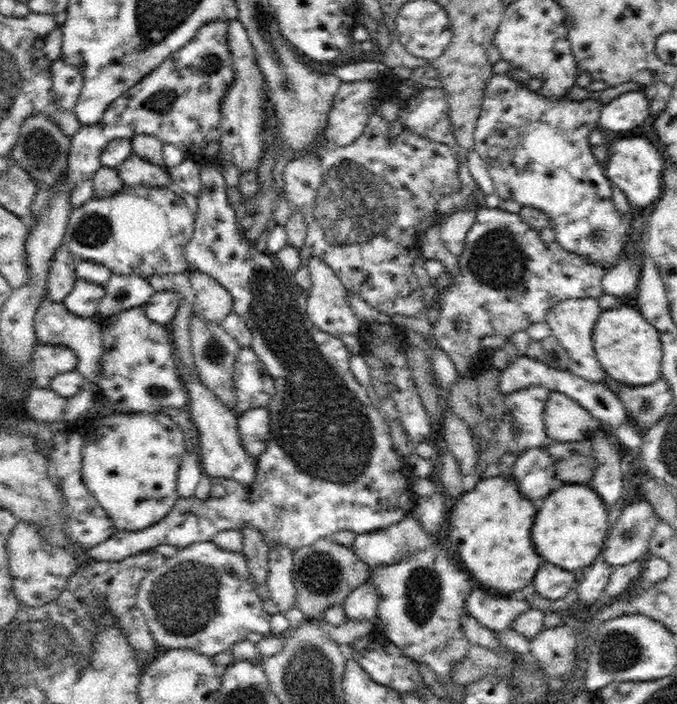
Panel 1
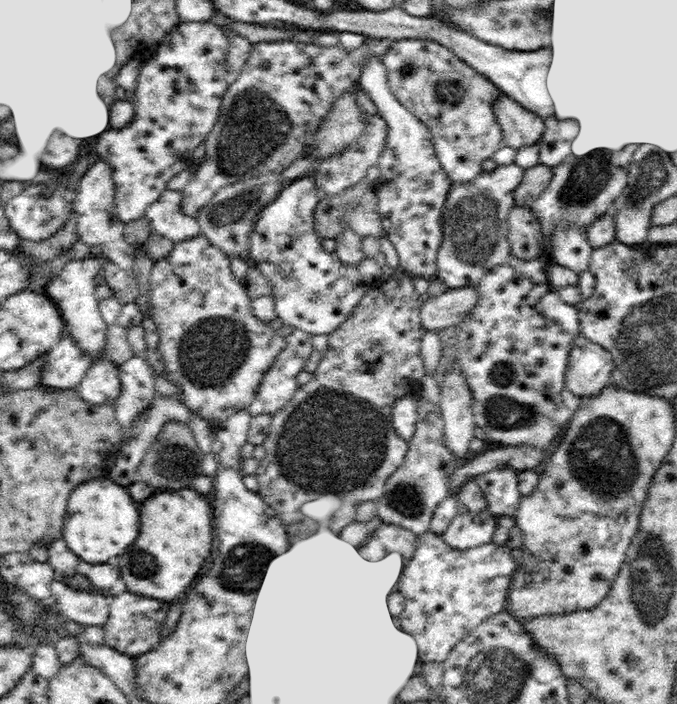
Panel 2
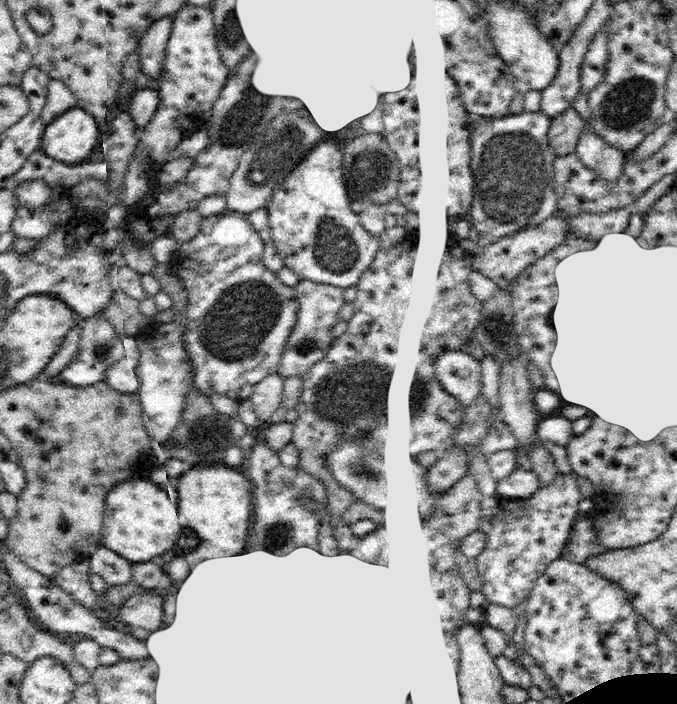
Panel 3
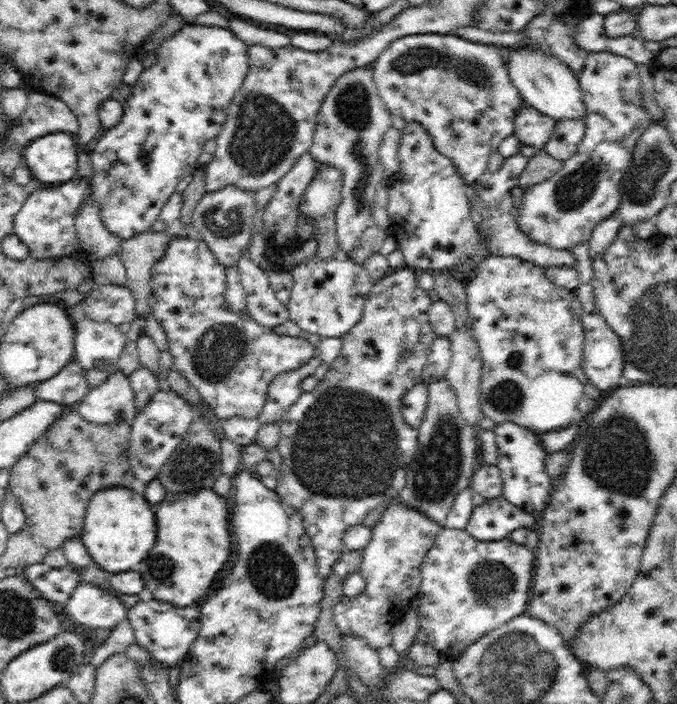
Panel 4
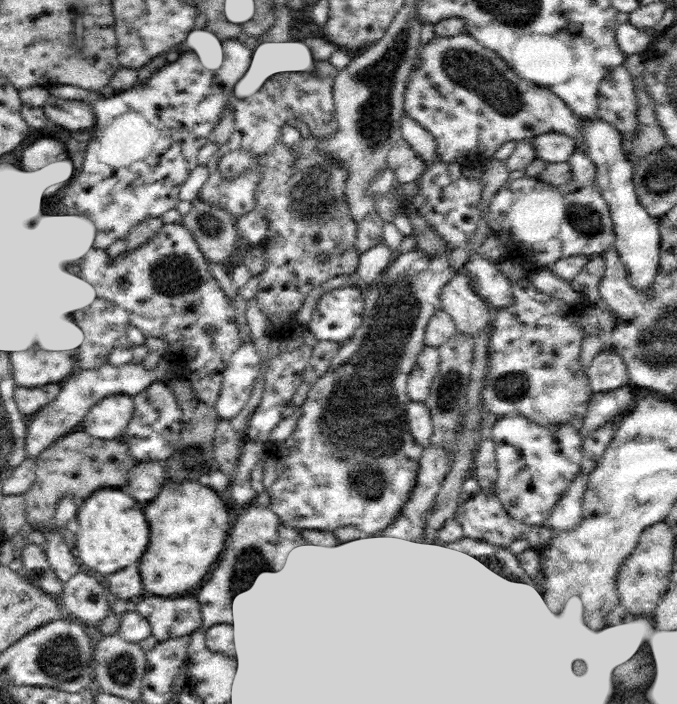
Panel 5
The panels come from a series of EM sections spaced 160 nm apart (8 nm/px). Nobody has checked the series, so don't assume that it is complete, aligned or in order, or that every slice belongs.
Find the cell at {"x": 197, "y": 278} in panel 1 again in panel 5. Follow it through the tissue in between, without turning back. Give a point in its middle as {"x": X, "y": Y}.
{"x": 471, "y": 315}

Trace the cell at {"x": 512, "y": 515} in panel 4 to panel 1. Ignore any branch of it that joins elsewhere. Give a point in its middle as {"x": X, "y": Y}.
{"x": 331, "y": 465}

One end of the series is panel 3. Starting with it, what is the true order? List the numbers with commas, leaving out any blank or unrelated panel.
3, 2, 4, 5, 1

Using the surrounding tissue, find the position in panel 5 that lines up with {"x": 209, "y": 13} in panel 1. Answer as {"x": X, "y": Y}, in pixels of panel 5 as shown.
{"x": 466, "y": 17}

